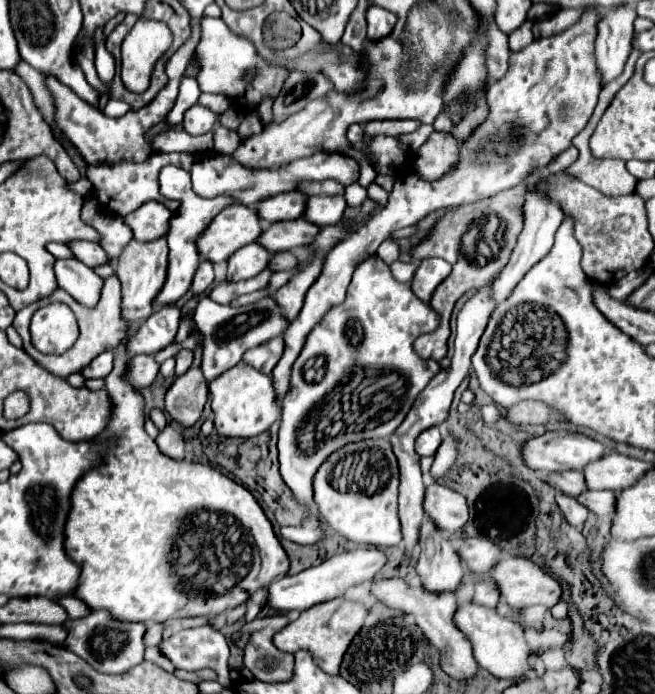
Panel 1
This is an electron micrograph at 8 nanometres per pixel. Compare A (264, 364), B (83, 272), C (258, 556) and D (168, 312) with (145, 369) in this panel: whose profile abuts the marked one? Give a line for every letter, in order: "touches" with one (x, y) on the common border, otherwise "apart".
A: apart
B: apart
C: touches (127, 381)
D: touches (142, 353)

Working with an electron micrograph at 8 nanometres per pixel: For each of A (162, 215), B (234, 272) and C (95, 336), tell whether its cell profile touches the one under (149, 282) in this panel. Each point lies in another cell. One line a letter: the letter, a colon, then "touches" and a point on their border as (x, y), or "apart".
A: touches (149, 241)
B: apart
C: touches (121, 304)

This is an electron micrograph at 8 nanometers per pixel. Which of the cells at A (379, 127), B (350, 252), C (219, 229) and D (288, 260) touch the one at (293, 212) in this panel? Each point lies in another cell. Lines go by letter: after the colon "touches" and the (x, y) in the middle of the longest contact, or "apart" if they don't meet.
A: apart
B: apart
C: touches (257, 214)
D: apart

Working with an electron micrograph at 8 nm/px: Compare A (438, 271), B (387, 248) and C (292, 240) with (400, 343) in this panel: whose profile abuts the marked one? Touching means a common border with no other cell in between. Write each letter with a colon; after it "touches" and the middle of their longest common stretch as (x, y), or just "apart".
A: touches (416, 295)
B: touches (382, 260)
C: apart

